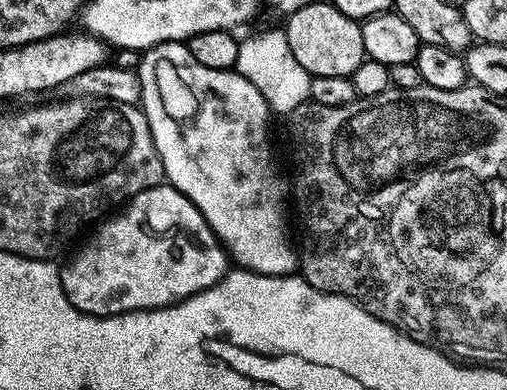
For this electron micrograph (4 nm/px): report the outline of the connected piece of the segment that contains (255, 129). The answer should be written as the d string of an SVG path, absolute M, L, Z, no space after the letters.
M165 42L159 46L153 46L151 50L145 51L141 55L141 61L136 67L138 82L141 84L142 96L140 105L146 119L148 128L152 132L152 140L156 144L156 152L164 164L166 173L165 181L174 186L183 196L191 202L194 207L202 213L204 220L212 228L212 232L218 241L221 242L223 250L231 259L234 258L239 267L250 270L253 274L277 274L279 276L290 276L299 269L300 254L290 243L290 234L286 231L286 198L288 202L288 190L282 187L282 178L278 175L278 170L274 167L274 162L270 159L270 118L272 111L270 105L260 96L260 92L251 82L242 75L241 72L234 70L217 70L216 68L204 68L196 56L192 56L189 45L186 42Z

